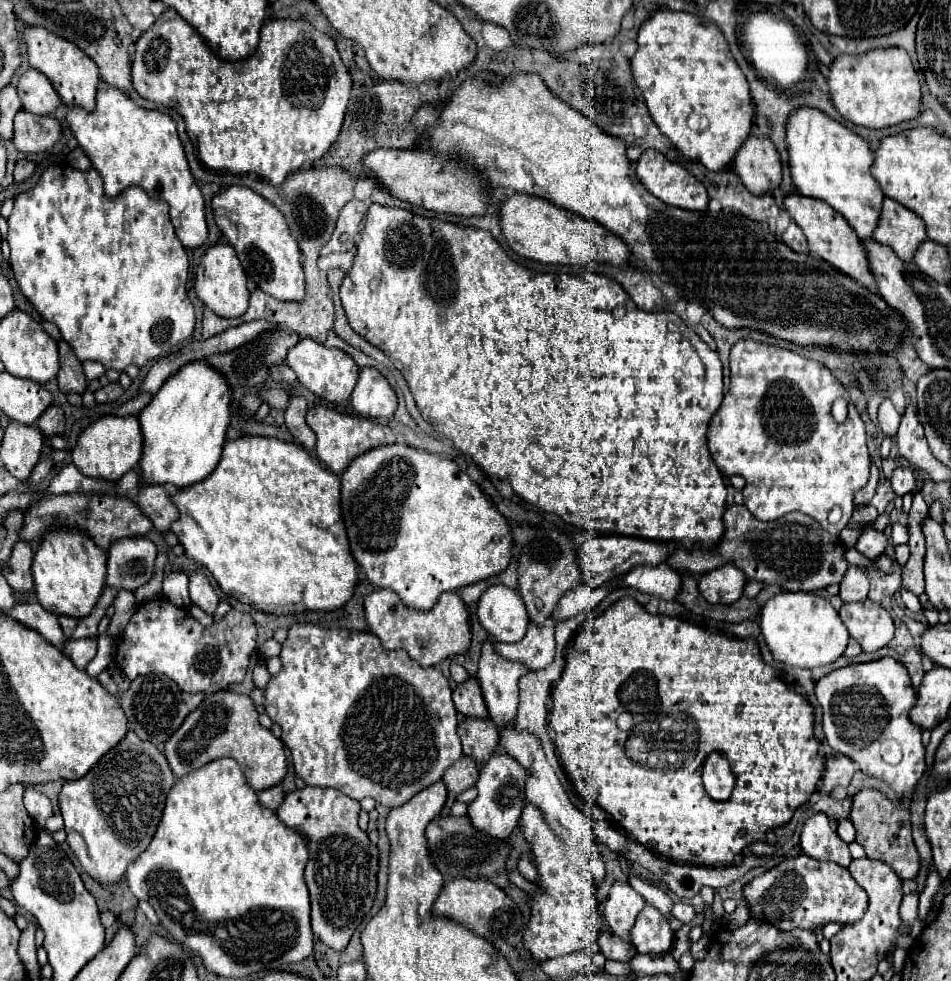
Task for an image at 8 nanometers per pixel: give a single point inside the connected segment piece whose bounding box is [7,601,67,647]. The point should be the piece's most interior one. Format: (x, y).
(32, 615)

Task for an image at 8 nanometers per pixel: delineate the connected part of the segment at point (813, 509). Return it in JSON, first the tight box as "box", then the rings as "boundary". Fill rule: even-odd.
{"box":[709,339,871,535],"boundary":[[[751,339],[737,341],[731,347],[731,387],[709,425],[709,451],[725,475],[745,477],[745,507],[757,519],[773,521],[785,513],[801,511],[819,521],[831,535],[839,535],[841,529],[849,525],[853,515],[853,495],[869,479],[871,457],[867,451],[865,425],[855,407],[849,405],[849,415],[843,425],[835,423],[831,415],[831,403],[841,395],[845,395],[845,389],[837,383],[829,369],[813,359],[805,359],[789,349]],[[833,507],[841,507],[843,511],[841,521],[835,525],[827,521]]]}

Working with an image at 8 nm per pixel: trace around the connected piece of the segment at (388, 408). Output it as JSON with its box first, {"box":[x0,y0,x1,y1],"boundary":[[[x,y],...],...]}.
{"box":[349,367,397,421],"boundary":[[[365,367],[359,373],[359,381],[351,393],[349,403],[359,415],[391,421],[397,409],[397,395],[377,369]]]}

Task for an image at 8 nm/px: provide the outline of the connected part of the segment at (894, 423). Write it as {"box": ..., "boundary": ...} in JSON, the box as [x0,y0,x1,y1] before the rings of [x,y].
{"box":[877,399,901,437],"boundary":[[[883,399],[877,419],[879,419],[879,427],[881,427],[883,435],[885,437],[895,437],[899,421],[901,421],[901,415],[895,411],[895,407],[893,407],[893,403],[889,399]]]}

